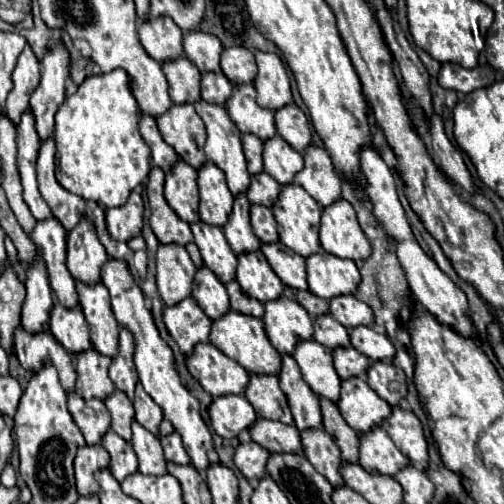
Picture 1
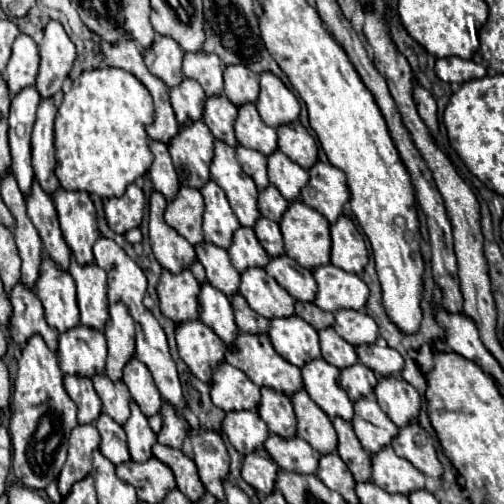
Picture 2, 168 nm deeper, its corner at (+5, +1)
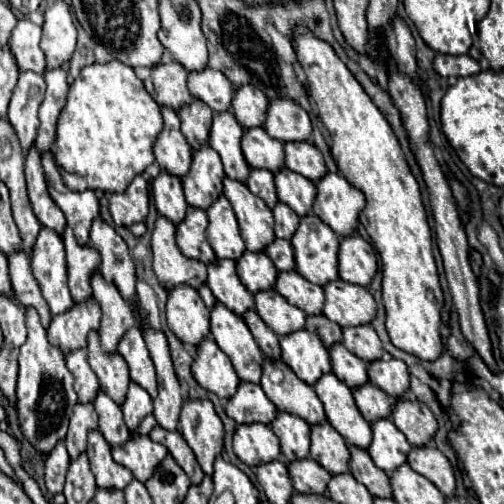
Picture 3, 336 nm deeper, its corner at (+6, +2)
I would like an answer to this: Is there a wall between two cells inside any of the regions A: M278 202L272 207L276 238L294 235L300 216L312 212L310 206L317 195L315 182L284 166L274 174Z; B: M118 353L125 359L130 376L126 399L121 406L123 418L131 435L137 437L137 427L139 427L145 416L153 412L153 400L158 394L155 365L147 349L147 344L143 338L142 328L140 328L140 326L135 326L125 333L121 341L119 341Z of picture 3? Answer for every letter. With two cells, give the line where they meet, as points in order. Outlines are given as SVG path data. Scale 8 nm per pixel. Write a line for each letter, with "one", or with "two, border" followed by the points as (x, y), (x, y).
A: two, border (278, 201), (284, 202), (300, 215)
B: two, border (130, 382), (138, 384), (152, 400)

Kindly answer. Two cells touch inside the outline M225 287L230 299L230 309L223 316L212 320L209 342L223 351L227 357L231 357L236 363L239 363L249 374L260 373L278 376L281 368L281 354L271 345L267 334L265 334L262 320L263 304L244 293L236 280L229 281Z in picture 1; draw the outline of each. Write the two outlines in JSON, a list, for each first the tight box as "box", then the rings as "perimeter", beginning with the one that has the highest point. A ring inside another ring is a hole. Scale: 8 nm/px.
[{"box":[225,281,264,318],"perimeter":[[[229,281],[225,287],[230,299],[230,309],[243,313],[243,315],[262,318],[264,314],[263,304],[244,293],[238,281]]]},{"box":[209,309,281,376],"perimeter":[[[229,309],[223,316],[212,320],[209,342],[223,351],[227,357],[231,357],[236,363],[239,363],[249,374],[260,373],[278,376],[281,368],[281,354],[269,342],[262,318],[243,315],[243,313]]]}]

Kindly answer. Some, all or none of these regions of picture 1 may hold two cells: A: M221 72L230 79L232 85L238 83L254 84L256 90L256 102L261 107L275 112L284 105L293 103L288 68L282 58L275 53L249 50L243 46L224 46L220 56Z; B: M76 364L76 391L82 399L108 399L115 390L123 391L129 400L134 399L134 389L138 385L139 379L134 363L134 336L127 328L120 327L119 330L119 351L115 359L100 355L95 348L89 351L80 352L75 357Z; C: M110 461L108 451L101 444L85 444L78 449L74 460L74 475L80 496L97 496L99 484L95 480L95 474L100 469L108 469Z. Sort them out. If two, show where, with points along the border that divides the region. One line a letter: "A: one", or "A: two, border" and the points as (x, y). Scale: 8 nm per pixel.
A: two, border (254, 50), (253, 56), (257, 69), (253, 81)
B: two, border (112, 360), (107, 373), (116, 389)
C: one

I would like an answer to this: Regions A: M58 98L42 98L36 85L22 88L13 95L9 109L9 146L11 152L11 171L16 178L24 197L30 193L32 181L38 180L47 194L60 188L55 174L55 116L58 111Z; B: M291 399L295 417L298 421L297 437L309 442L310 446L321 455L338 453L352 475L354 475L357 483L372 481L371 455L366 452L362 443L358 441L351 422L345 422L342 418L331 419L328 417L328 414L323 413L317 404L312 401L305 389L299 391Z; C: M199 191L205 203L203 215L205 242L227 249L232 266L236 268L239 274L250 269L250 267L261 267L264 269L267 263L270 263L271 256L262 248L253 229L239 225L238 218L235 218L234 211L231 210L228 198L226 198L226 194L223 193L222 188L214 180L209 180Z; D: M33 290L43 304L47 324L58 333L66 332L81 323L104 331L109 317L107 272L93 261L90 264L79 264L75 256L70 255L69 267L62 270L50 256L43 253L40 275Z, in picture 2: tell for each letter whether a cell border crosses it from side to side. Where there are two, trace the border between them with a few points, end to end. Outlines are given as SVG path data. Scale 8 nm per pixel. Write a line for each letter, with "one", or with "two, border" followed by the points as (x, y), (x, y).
A: two, border (42, 98), (37, 105), (30, 135), (30, 163), (35, 178)
B: two, border (332, 419), (331, 424), (337, 435), (337, 452)
C: two, border (240, 225), (233, 232), (229, 249)
D: two, border (66, 271), (74, 282), (76, 303), (81, 322)

